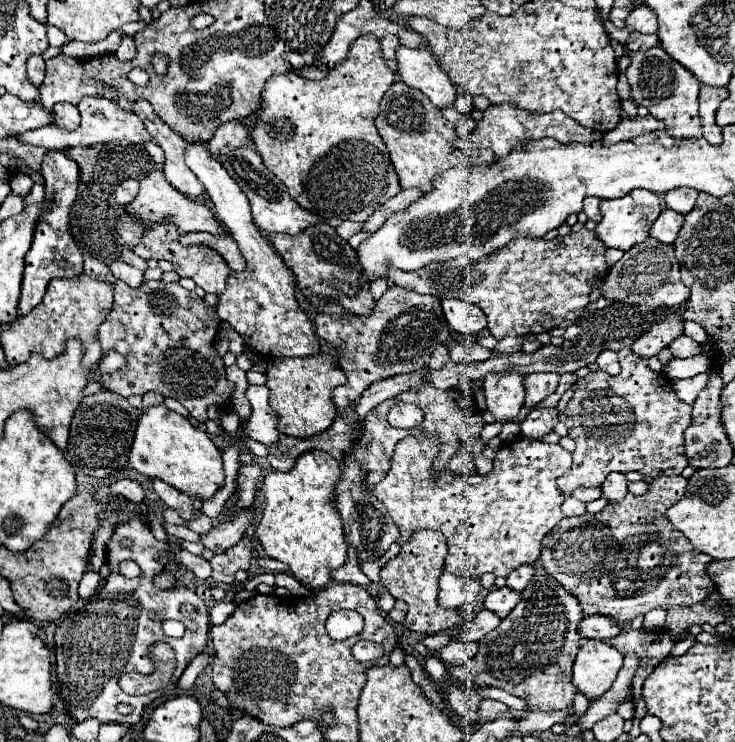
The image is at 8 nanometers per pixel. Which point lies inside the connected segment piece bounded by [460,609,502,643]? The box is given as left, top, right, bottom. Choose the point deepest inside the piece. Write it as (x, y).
(486, 621)

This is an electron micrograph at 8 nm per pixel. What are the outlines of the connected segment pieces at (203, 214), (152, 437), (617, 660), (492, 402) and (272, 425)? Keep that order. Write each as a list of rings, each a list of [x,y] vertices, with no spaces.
[[[146,142],[144,144],[148,154],[154,159],[156,163],[156,171],[150,173],[148,177],[144,177],[140,181],[140,191],[136,195],[134,201],[126,203],[122,207],[122,211],[138,221],[144,221],[144,223],[154,223],[154,221],[172,221],[178,225],[178,229],[182,233],[192,233],[192,231],[206,231],[206,233],[212,233],[212,235],[222,235],[222,225],[216,221],[214,213],[202,205],[202,203],[196,203],[188,197],[184,197],[182,193],[178,193],[166,179],[164,179],[163,163],[164,163],[164,152],[161,147],[155,143]]]
[[[164,403],[142,411],[128,459],[130,467],[134,467],[138,473],[152,479],[162,479],[176,489],[202,499],[210,499],[224,485],[222,453],[212,443],[208,433],[194,427],[184,415],[170,411]]]
[[[586,641],[574,661],[572,685],[588,699],[602,697],[614,683],[620,667],[622,653],[602,641]]]
[[[490,373],[484,379],[484,397],[488,411],[496,417],[498,423],[508,423],[518,417],[524,407],[524,377],[518,373]]]
[[[250,385],[246,397],[252,405],[252,415],[244,423],[244,431],[250,439],[274,445],[280,439],[278,431],[278,413],[268,405],[268,388],[266,385]]]

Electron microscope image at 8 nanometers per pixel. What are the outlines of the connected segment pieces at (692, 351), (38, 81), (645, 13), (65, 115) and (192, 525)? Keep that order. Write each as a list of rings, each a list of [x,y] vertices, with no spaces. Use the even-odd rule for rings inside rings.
[[[680,335],[678,339],[674,339],[674,343],[670,343],[670,351],[674,357],[680,357],[680,359],[686,359],[686,357],[696,357],[702,353],[702,347],[692,341],[690,337],[686,335]]]
[[[30,55],[30,59],[28,59],[28,75],[30,75],[30,81],[34,85],[42,85],[44,73],[46,73],[46,61],[42,59],[42,55]]]
[[[638,5],[626,19],[626,27],[638,33],[656,33],[658,25],[656,25],[656,17],[654,13],[650,13],[650,9],[646,9],[646,5]]]
[[[58,103],[54,107],[54,115],[56,115],[56,125],[60,129],[66,131],[76,131],[80,127],[80,113],[74,105],[70,103]]]
[[[202,512],[200,517],[188,521],[187,527],[198,534],[204,534],[212,528],[212,519]]]

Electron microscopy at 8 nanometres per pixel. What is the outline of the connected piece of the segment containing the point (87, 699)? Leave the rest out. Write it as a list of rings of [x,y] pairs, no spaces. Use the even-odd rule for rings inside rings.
[[[132,519],[126,525],[118,525],[114,529],[112,539],[108,541],[108,563],[112,567],[110,577],[106,579],[104,587],[88,599],[88,605],[78,609],[76,613],[68,615],[56,629],[56,673],[60,681],[60,695],[66,701],[66,707],[70,715],[80,723],[88,717],[96,717],[100,723],[126,723],[136,725],[142,717],[142,711],[148,703],[162,697],[164,691],[152,691],[142,697],[126,695],[118,687],[118,679],[122,673],[142,673],[150,675],[154,671],[154,665],[148,657],[148,645],[154,641],[166,641],[176,651],[176,673],[174,681],[182,675],[186,665],[196,657],[204,647],[208,639],[208,609],[202,599],[196,597],[194,591],[176,585],[174,589],[162,591],[154,585],[154,575],[164,571],[164,565],[156,561],[158,553],[170,553],[168,541],[156,541],[150,529],[144,521]],[[124,539],[130,541],[128,547],[124,547]],[[122,561],[134,561],[140,565],[142,575],[128,579],[120,573]],[[184,603],[190,603],[198,609],[198,615],[194,619],[186,619],[180,613],[180,607]],[[166,619],[178,619],[186,625],[186,633],[182,639],[170,639],[162,633],[162,621]],[[118,703],[132,705],[130,715],[120,715],[116,711]]]

